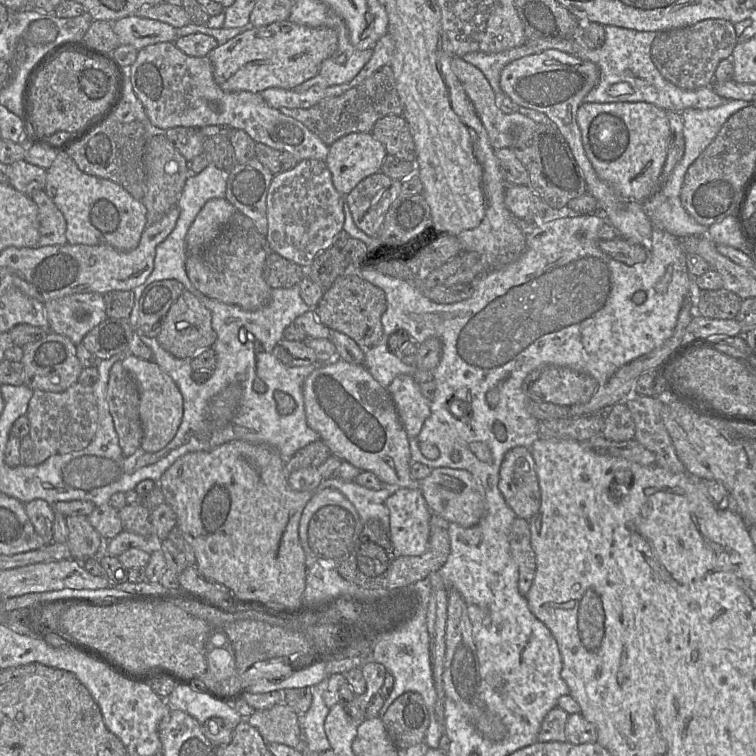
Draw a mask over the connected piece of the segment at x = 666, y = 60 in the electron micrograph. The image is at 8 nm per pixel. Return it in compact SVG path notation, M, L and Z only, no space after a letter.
M706 19L694 25L660 32L651 44L651 59L660 74L684 90L709 87L723 59L729 58L738 43L734 25L724 19Z

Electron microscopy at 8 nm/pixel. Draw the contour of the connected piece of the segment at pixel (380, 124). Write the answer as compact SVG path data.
M387 115L379 119L371 134L383 144L388 155L414 163L416 149L407 120L401 115Z

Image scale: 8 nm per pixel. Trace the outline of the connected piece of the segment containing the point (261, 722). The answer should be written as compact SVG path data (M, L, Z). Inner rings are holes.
M284 702L255 710L248 723L258 730L266 744L278 743L301 749L301 729L295 711Z

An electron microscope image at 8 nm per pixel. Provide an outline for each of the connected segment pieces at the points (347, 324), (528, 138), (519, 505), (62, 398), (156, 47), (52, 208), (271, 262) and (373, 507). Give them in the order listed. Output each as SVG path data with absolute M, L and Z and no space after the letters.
M358 270L344 274L325 289L323 297L313 310L323 325L346 334L363 349L382 341L384 332L381 317L386 310L385 293L381 288L363 279Z
M454 56L451 68L461 82L469 100L473 104L477 115L484 125L490 144L496 149L513 148L520 145L529 145L534 137L538 124L520 112L503 113L496 104L496 96L483 73L461 57Z
M518 446L505 454L498 486L517 518L529 521L538 512L541 493L535 460L529 448Z
M79 382L62 392L33 390L26 416L29 421L28 435L34 444L31 456L22 462L27 466L38 465L52 455L84 449L93 439L98 425L98 410L92 386Z
M159 42L140 49L130 68L133 91L157 128L226 126L243 130L255 143L287 152L299 162L327 158L329 146L302 123L269 106L260 93L223 91L214 81L208 56L188 56L174 42Z
M35 190L29 197L38 209L38 246L67 244L66 220L44 190Z
M271 252L263 269L263 278L271 289L291 288L306 276L306 269Z
M338 476L323 479L316 491L325 488L341 492L355 506L363 525L370 520L377 520L388 535L390 521L385 502L393 493L393 488L383 486L379 490L368 489L355 481L345 481Z

